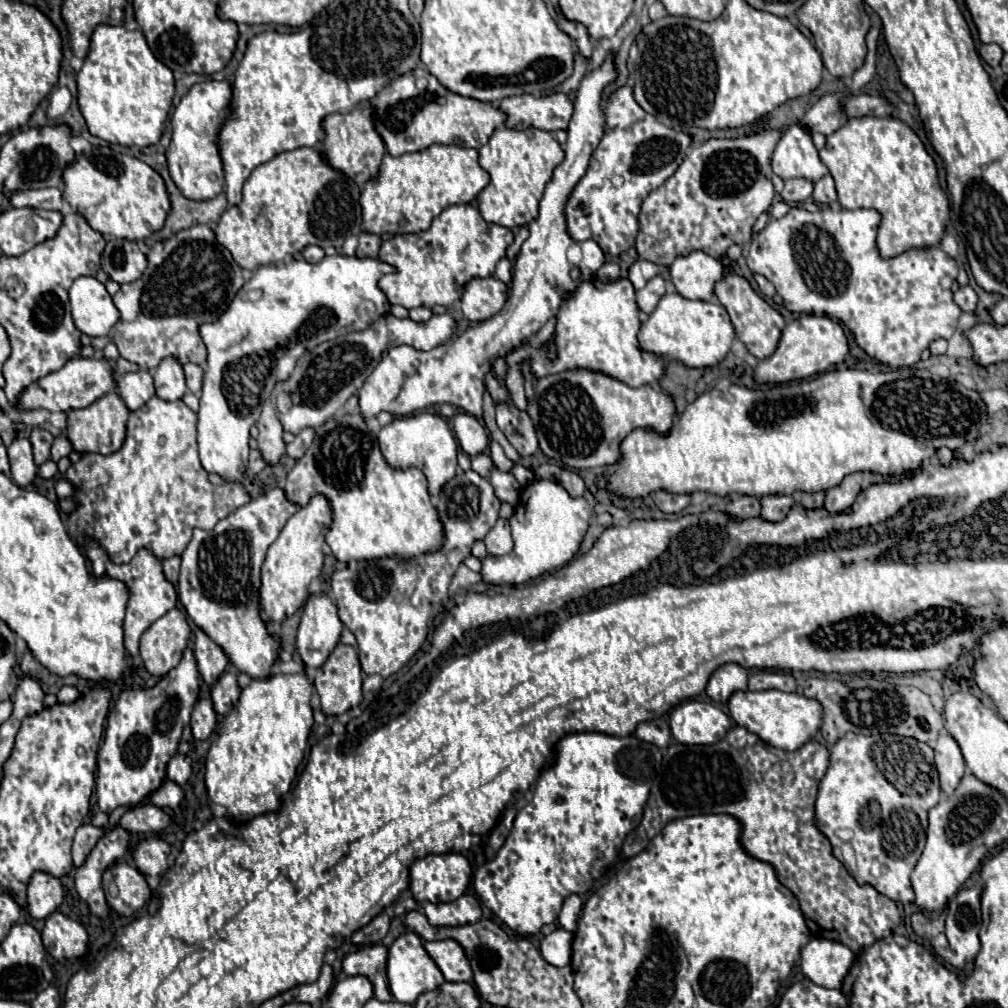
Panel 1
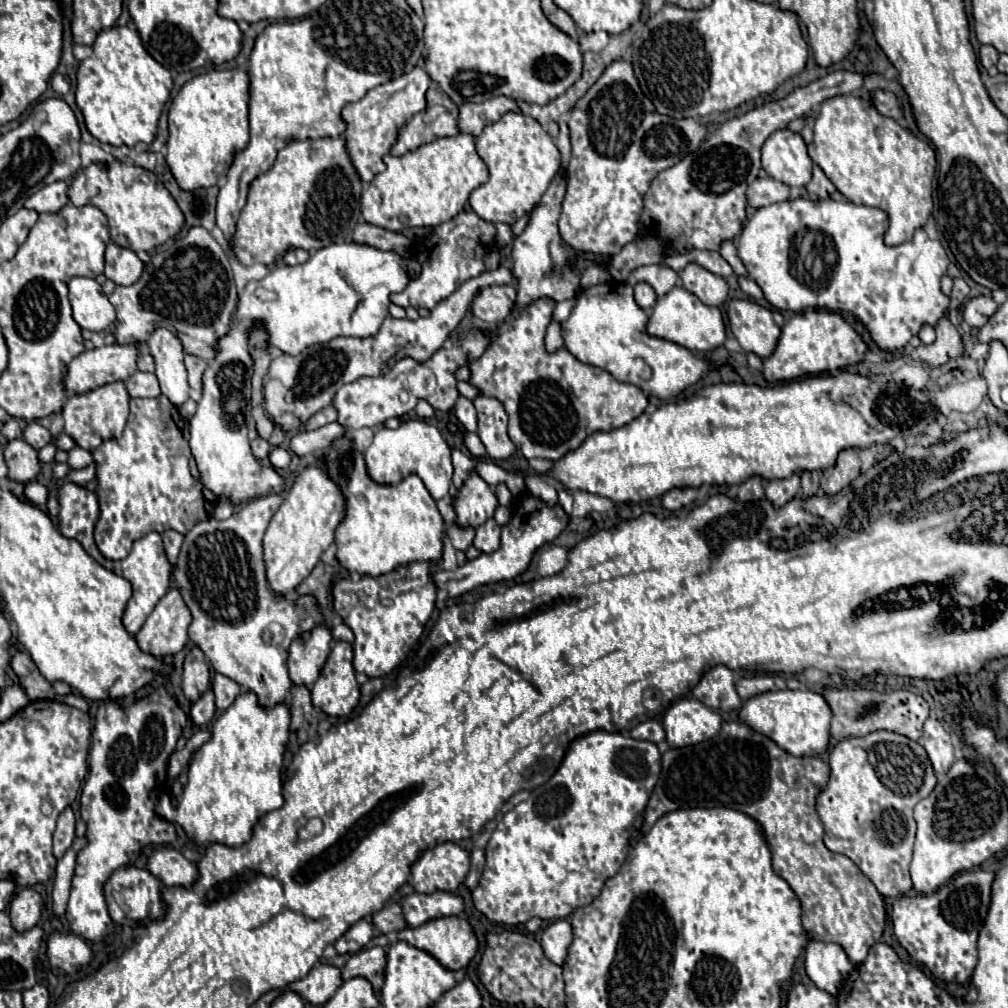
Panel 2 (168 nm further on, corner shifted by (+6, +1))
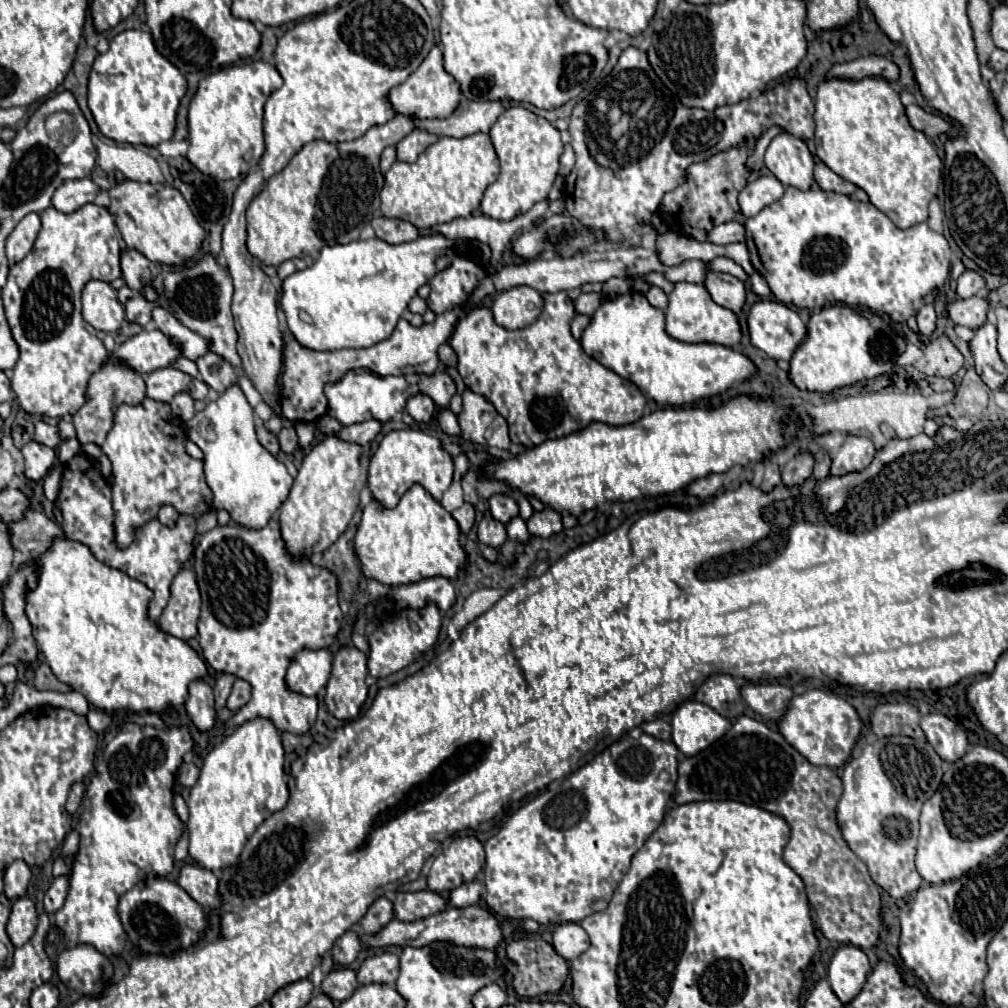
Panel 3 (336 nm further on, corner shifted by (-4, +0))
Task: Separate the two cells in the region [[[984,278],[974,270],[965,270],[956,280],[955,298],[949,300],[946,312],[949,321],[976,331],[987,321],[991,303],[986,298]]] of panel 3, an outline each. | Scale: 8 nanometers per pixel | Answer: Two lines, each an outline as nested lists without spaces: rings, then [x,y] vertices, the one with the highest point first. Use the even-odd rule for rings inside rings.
[[[965,270],[956,280],[955,297],[961,299],[971,298],[971,296],[983,294],[986,288],[984,278],[974,270]]]
[[[985,293],[967,299],[955,297],[953,300],[955,302],[949,300],[946,308],[949,321],[974,331],[987,321],[988,314],[991,313],[991,303]]]

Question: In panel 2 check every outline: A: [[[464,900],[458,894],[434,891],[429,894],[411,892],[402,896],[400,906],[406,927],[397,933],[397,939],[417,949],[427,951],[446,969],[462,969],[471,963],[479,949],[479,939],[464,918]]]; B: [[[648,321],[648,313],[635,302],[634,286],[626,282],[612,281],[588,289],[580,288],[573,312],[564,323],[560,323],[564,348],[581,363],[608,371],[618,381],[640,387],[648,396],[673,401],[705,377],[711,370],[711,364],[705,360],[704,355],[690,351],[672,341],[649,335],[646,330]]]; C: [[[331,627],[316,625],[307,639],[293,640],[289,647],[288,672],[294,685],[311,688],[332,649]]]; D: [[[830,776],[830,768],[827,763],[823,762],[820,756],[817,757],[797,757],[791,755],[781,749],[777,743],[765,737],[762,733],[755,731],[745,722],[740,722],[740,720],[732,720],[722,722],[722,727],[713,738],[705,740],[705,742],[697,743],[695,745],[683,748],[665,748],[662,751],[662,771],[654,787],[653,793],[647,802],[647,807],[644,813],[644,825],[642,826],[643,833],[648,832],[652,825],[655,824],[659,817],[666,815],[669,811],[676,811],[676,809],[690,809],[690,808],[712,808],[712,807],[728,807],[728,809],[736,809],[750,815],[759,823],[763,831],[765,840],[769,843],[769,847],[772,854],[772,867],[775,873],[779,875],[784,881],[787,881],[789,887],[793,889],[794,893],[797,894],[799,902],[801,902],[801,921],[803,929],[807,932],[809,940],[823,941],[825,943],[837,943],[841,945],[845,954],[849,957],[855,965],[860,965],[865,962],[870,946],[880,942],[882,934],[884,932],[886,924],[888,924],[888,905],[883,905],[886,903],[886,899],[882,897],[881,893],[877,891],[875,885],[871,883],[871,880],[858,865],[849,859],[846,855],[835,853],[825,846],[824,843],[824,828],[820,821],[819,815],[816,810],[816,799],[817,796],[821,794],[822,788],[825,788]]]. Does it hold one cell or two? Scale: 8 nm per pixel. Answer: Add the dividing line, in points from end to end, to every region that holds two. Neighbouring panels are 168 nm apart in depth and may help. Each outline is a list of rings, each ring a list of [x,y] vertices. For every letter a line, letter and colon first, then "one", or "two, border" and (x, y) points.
A: two, border (462, 915), (438, 916), (417, 926), (406, 926)
B: one
C: one
D: one

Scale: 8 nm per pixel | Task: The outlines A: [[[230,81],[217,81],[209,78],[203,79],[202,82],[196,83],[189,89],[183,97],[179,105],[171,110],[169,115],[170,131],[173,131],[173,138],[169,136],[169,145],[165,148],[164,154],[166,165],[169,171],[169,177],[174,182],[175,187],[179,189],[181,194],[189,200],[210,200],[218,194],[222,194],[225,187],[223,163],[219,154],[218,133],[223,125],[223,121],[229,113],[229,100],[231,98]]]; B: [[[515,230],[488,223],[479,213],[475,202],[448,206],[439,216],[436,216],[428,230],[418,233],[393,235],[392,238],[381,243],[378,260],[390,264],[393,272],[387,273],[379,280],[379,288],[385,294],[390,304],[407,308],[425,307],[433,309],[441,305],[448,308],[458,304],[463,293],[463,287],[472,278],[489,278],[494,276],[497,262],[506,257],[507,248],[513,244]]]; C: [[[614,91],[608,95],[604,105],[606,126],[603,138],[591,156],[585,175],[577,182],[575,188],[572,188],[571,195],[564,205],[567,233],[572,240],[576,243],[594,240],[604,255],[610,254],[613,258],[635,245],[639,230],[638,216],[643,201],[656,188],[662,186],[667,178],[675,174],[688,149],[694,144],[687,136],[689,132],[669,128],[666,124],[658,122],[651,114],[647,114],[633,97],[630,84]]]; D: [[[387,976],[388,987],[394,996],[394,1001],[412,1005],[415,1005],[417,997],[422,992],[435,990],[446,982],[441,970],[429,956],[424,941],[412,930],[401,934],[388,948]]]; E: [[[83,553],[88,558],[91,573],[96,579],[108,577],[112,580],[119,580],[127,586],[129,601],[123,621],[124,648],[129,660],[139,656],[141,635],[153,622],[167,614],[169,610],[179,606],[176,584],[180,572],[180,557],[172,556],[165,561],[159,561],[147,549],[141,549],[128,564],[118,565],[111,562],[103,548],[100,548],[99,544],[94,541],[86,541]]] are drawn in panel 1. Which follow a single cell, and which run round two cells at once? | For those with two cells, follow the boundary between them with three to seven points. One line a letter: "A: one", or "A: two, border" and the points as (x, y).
A: one
B: one
C: one
D: one
E: two, border (162, 561), (162, 574), (175, 585)

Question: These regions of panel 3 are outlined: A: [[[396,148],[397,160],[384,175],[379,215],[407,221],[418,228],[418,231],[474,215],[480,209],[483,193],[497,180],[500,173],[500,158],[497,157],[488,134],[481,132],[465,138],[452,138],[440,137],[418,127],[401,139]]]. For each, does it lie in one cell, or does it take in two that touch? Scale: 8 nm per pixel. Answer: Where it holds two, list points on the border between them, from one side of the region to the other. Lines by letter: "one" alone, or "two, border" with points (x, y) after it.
A: two, border (439, 136), (414, 161), (397, 160)

